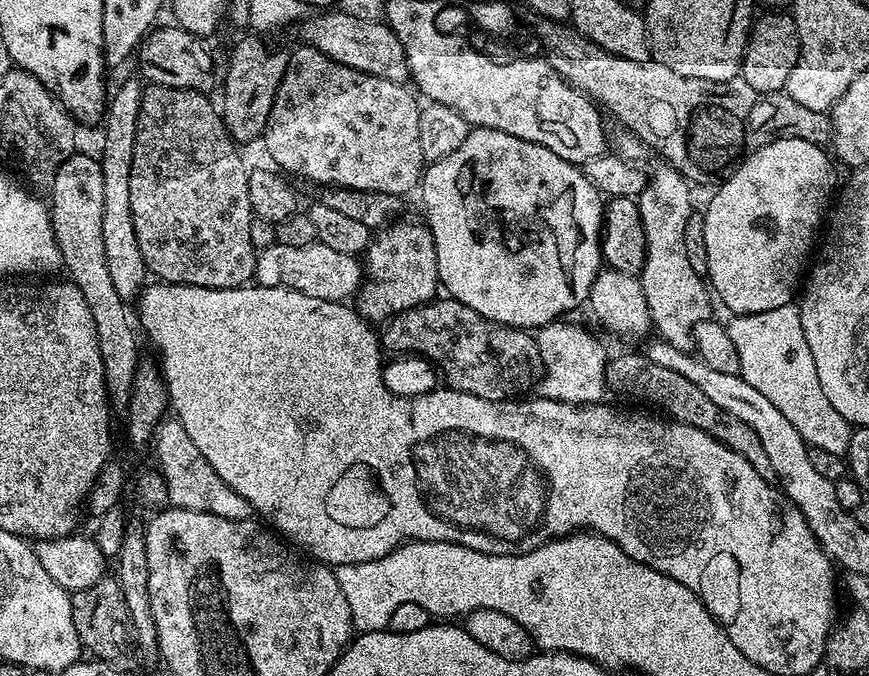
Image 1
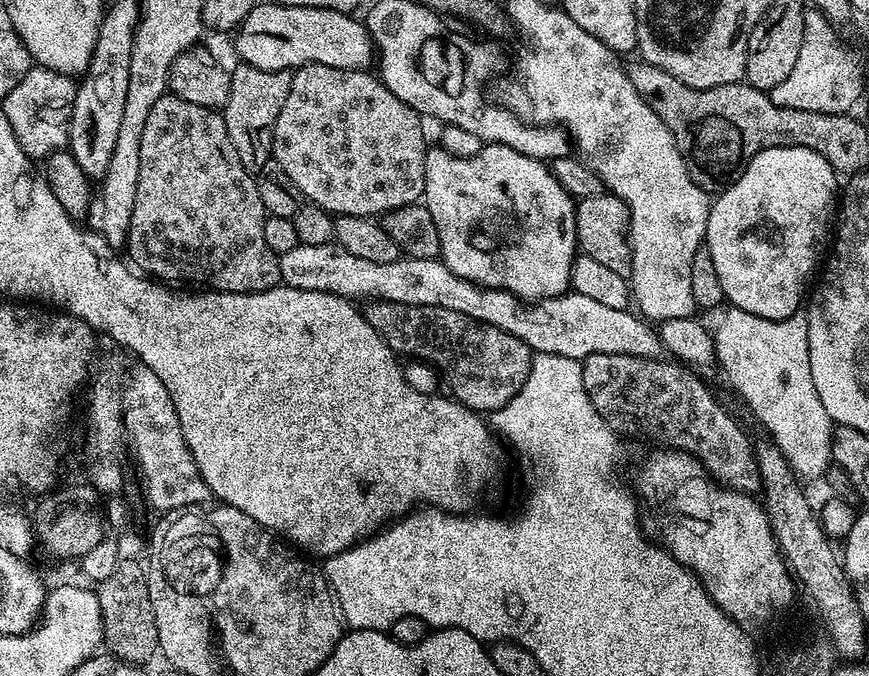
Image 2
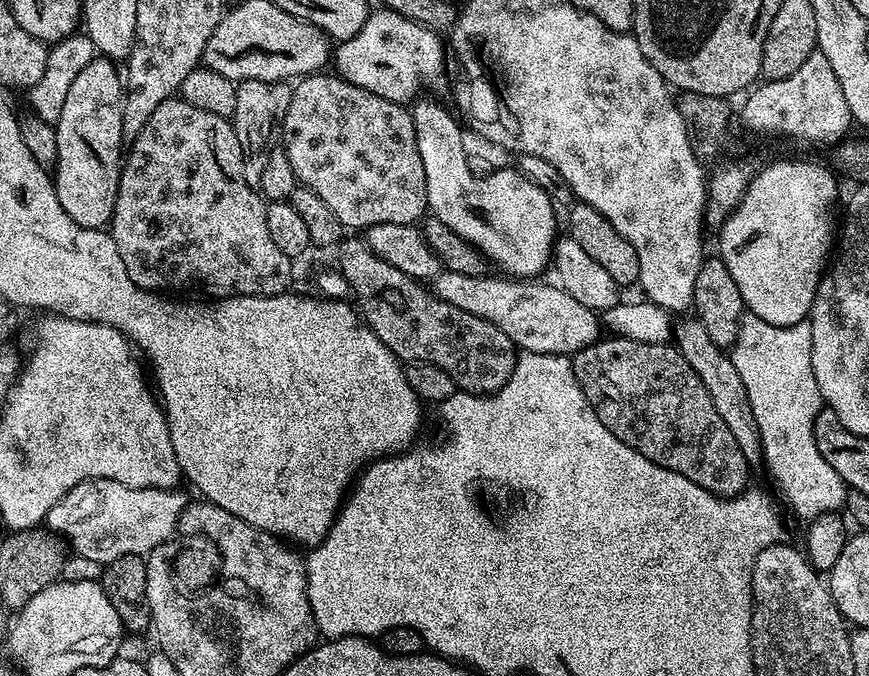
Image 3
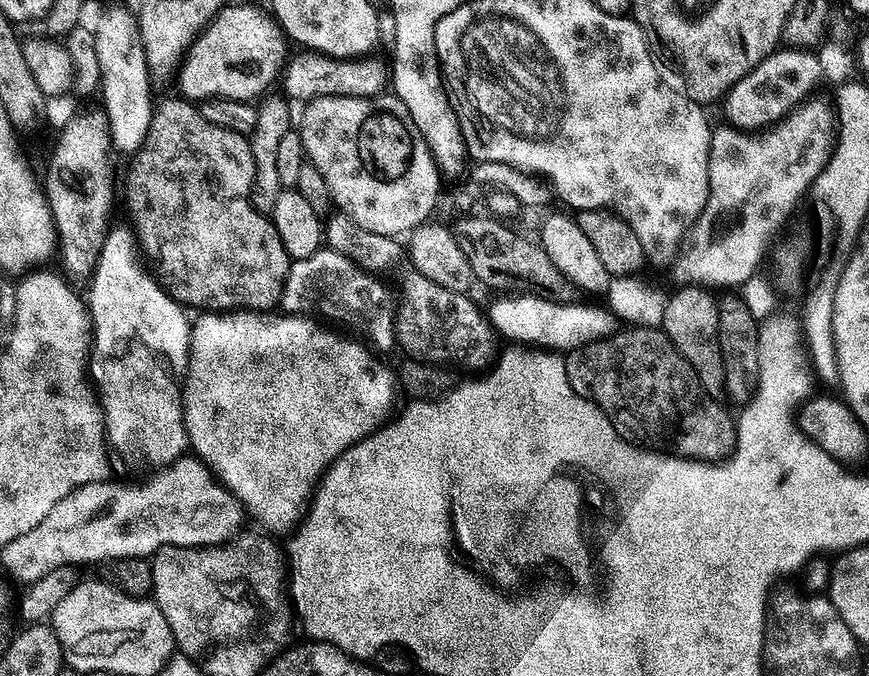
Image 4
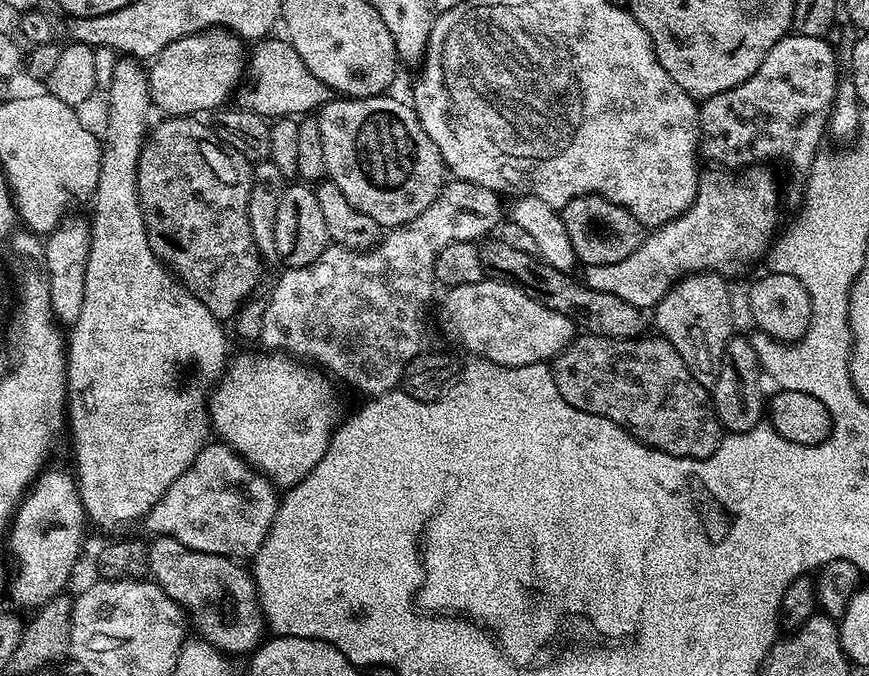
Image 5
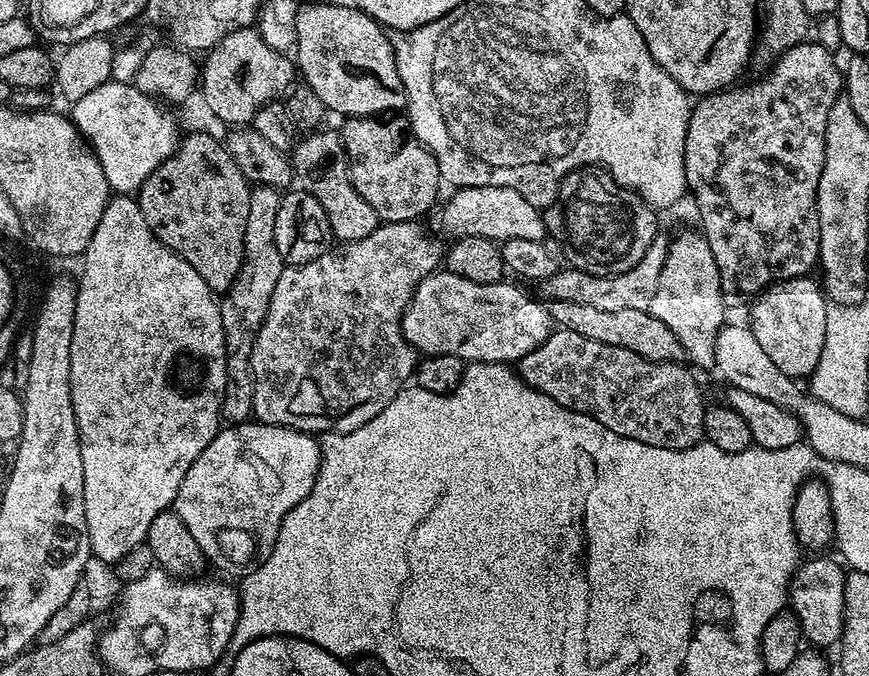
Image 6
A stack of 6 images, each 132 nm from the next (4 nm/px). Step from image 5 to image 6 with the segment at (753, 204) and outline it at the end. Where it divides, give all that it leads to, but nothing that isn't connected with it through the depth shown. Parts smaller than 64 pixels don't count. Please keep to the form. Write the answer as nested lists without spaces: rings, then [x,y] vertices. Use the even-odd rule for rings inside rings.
[[[658,234],[654,242],[642,254],[638,266],[630,266],[622,274],[613,276],[599,276],[598,274],[586,274],[586,270],[578,270],[571,266],[564,266],[553,273],[551,277],[543,281],[542,288],[552,302],[565,300],[566,302],[578,302],[582,306],[595,306],[598,310],[642,310],[651,309],[654,302],[654,292],[658,289],[658,278],[661,277],[663,263],[668,254],[669,237]]]

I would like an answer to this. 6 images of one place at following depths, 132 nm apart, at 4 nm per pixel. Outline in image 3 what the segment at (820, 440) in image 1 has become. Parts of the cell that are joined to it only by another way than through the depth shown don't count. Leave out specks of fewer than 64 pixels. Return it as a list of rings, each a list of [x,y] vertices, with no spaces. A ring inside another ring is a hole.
[[[745,315],[730,355],[738,374],[742,374],[758,422],[764,447],[763,467],[768,467],[781,494],[792,503],[793,510],[804,522],[828,512],[839,513],[846,504],[846,485],[838,470],[818,454],[814,442],[814,424],[822,401],[812,365],[811,323],[783,328],[762,322],[757,316]]]

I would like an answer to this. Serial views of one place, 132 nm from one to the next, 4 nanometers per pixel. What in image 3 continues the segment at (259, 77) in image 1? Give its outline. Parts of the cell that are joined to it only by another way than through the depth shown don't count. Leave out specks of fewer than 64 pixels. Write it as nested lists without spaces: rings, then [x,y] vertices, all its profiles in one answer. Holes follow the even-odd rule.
[[[242,80],[237,83],[238,102],[231,116],[232,129],[238,134],[238,142],[244,151],[244,173],[251,188],[259,189],[262,169],[266,166],[268,151],[274,147],[281,131],[286,110],[290,106],[292,88],[279,80]]]

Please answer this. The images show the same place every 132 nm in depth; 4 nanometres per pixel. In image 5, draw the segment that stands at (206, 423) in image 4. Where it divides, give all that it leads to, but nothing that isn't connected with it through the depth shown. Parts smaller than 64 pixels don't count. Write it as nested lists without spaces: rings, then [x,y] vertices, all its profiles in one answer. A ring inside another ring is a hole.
[[[268,350],[263,354],[265,356],[240,356],[225,367],[208,397],[208,423],[223,443],[267,476],[277,489],[287,490],[302,482],[302,478],[318,466],[322,454],[326,454],[326,446],[342,420],[340,400],[332,389],[333,381],[321,369],[283,352]]]

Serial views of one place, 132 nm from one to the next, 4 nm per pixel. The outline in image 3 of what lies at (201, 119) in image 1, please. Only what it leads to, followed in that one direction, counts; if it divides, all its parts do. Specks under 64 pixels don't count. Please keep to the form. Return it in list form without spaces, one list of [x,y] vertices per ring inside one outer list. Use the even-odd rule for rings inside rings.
[[[173,98],[162,102],[154,114],[150,114],[150,122],[142,126],[142,130],[131,141],[120,169],[120,185],[116,195],[116,205],[112,211],[110,234],[118,246],[118,254],[122,258],[122,266],[126,266],[126,274],[130,274],[130,282],[139,288],[147,288],[157,294],[176,294],[172,292],[201,292],[204,298],[227,298],[229,296],[283,296],[289,291],[288,283],[292,280],[293,257],[282,254],[270,238],[270,229],[266,226],[266,204],[257,189],[246,182],[244,173],[244,151],[238,142],[238,134],[232,129],[232,121],[227,116],[210,114],[210,110],[198,110],[198,106],[190,106],[190,102]]]

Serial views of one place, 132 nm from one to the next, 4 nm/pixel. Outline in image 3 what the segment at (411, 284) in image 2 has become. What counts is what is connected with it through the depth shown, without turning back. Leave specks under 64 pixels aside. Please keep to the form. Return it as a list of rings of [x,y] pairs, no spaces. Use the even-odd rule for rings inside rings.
[[[444,270],[434,281],[434,291],[440,300],[498,326],[521,351],[572,356],[586,345],[595,344],[601,339],[602,322],[599,315],[575,301],[555,283],[536,284],[540,282],[532,278],[492,275],[471,276]]]

